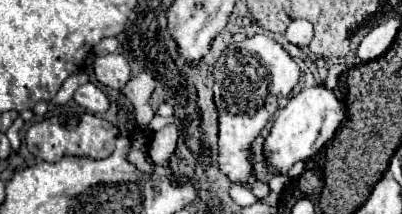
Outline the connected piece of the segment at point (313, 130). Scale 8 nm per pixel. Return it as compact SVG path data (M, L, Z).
M324 85L302 89L296 97L288 101L284 109L280 109L274 117L270 135L264 141L264 155L278 173L286 173L296 161L306 161L314 157L338 131L342 121L346 119L346 105L334 95L332 89Z

